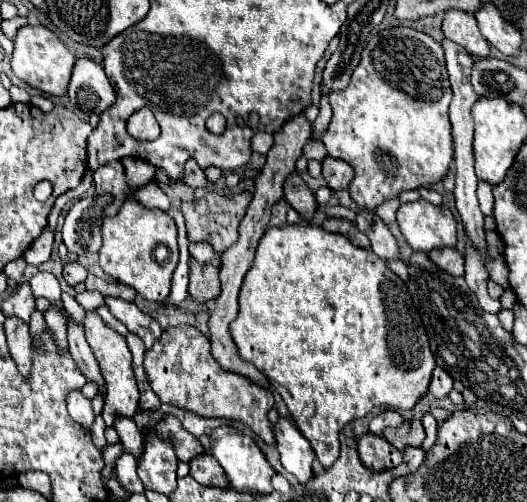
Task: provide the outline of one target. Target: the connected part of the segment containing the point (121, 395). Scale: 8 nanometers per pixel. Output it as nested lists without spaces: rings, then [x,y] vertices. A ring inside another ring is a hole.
[[[85,311],[85,321],[83,321],[83,327],[85,327],[85,337],[87,337],[87,343],[91,345],[93,349],[93,355],[99,363],[99,369],[101,369],[101,375],[107,383],[107,399],[105,399],[105,407],[102,410],[102,417],[105,419],[105,425],[113,425],[113,421],[109,421],[109,415],[117,413],[119,415],[127,415],[127,417],[133,417],[137,413],[137,403],[139,403],[139,391],[137,391],[137,383],[135,383],[135,377],[133,377],[133,367],[131,367],[131,353],[129,353],[129,347],[125,343],[125,337],[121,337],[117,331],[113,331],[111,327],[107,327],[103,323],[103,319],[95,313],[95,311]]]

